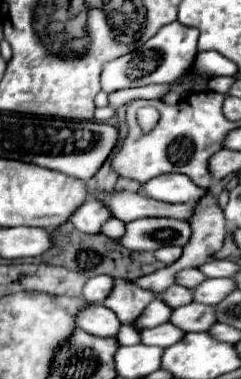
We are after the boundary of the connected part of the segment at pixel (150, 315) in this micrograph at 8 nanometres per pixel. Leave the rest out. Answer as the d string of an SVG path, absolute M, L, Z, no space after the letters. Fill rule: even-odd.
M159 297L151 301L151 305L147 305L145 313L141 317L137 317L137 325L133 325L137 331L147 329L147 327L157 327L161 323L167 323L171 315L171 307L165 305Z

